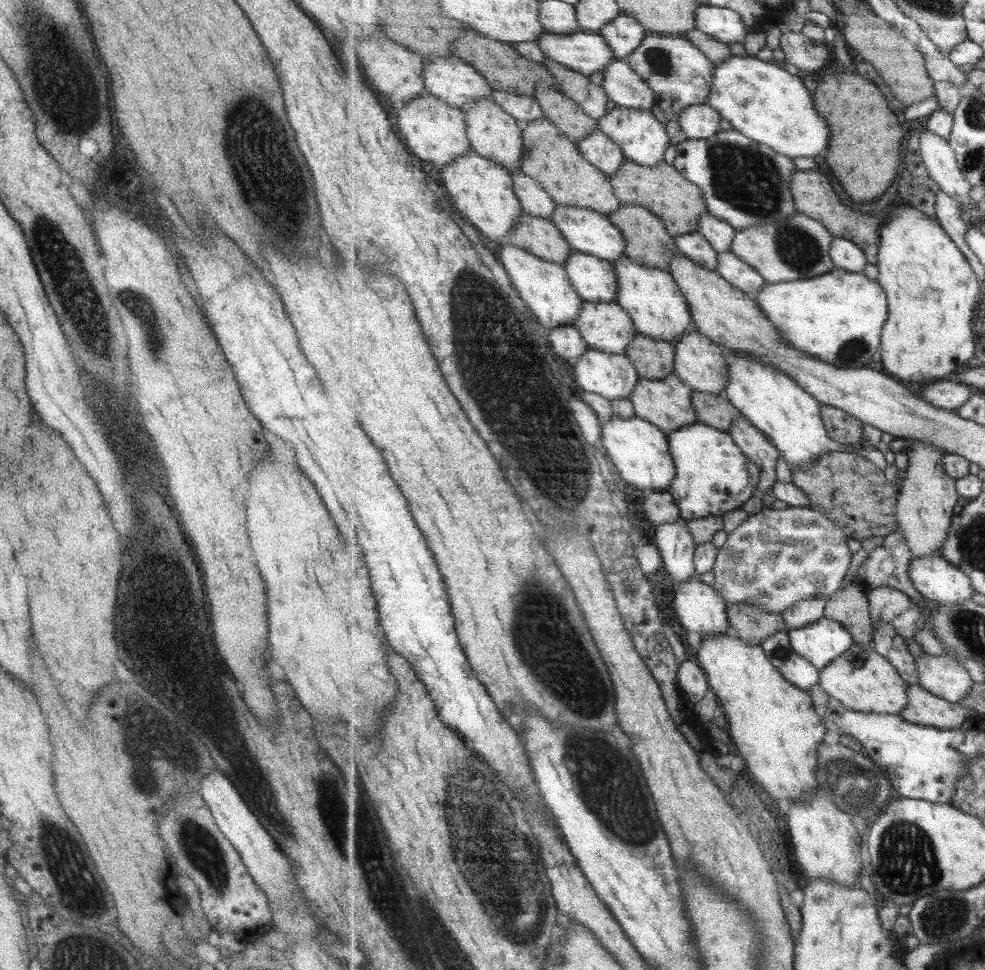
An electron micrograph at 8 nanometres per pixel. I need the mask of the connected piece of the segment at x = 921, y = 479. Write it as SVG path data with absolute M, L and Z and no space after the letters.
M927 441L913 442L907 446L906 452L909 456L909 469L906 471L906 478L900 487L898 501L897 522L899 532L912 548L915 557L939 555L942 552L943 543L953 522L953 510L959 500L959 492L956 488L956 480L947 474L945 470L945 456L939 445Z

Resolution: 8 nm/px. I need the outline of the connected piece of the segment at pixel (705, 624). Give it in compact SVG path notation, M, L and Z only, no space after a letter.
M699 574L682 583L676 583L674 588L672 608L684 630L695 631L701 639L704 639L707 635L731 632L726 600L718 592L715 592L712 585L705 584Z

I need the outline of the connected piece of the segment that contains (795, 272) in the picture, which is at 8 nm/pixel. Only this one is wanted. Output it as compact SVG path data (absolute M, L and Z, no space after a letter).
M797 211L785 220L771 220L736 229L732 250L737 257L757 270L767 283L777 284L792 280L809 280L836 268L831 257L834 238L834 234L831 234L822 222Z

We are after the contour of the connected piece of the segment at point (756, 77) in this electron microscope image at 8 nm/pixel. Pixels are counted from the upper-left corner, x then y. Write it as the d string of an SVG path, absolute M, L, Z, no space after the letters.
M733 55L717 63L708 104L721 113L732 128L755 142L766 144L785 156L817 156L827 150L829 125L819 115L814 97L803 84L802 74L789 74L771 60Z

